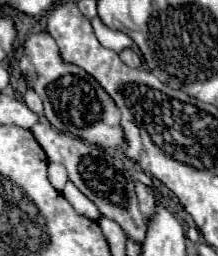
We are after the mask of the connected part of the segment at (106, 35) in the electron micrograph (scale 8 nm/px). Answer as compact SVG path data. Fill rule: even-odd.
M97 16L91 20L91 24L93 24L93 30L95 30L97 40L99 40L105 48L115 50L115 52L121 52L121 50L125 50L125 48L133 48L133 40L131 40L127 34L107 28Z

